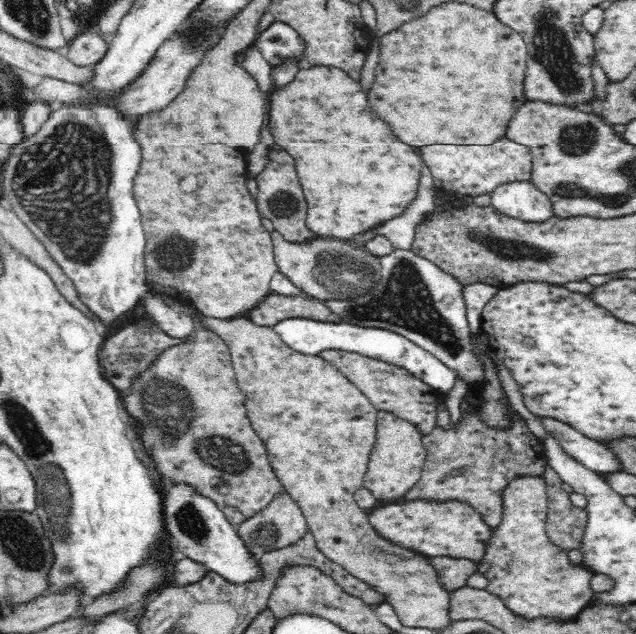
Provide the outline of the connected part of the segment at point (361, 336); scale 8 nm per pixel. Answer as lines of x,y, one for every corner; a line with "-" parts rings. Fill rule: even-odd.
305,317
281,320
272,329
281,337
286,346
301,354
318,355
321,351
327,349
358,352
361,356
401,366
424,383
427,383
427,385
445,394
453,390
453,386
457,384
456,371
438,360
431,352
427,352
424,348
417,346
408,338
392,330
355,326
343,320
338,323
317,322

